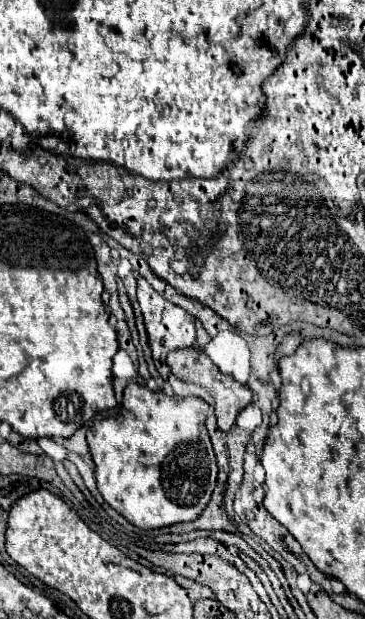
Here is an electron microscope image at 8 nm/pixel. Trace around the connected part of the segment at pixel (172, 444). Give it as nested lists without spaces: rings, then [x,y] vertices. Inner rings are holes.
[[[131,381],[125,387],[117,417],[97,421],[87,431],[87,443],[95,463],[95,479],[103,499],[129,523],[143,529],[159,529],[175,523],[195,521],[207,507],[217,481],[215,453],[205,429],[209,405],[199,397],[169,397]]]

